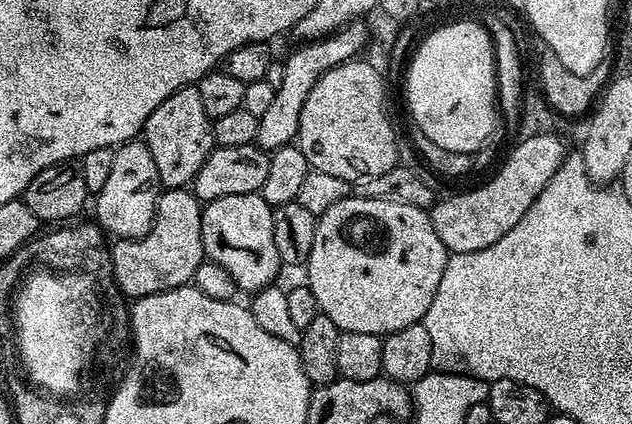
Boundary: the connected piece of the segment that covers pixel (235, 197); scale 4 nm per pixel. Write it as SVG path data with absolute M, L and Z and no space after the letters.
M259 192L250 194L230 194L230 198L209 200L202 208L202 242L204 255L213 260L230 278L234 278L237 289L241 293L255 294L262 288L269 287L272 280L282 269L282 261L278 254L278 246L274 246L274 222L272 221L273 207L260 197Z

